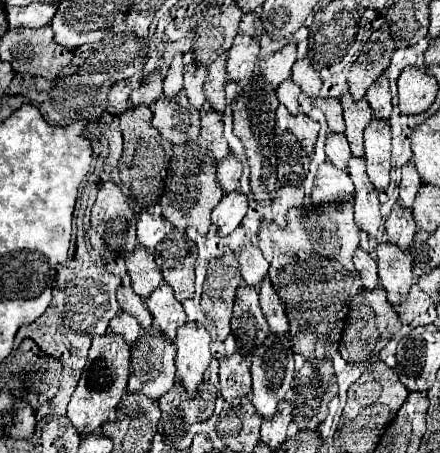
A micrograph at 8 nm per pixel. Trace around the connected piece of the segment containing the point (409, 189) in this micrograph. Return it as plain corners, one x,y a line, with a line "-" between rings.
411,161
405,163
403,165
403,181
401,181
401,187
399,187
401,189
399,203
403,207
411,207
411,203
415,201
415,195
417,195
417,191
419,191
421,185
423,185
423,181
421,181
415,165

